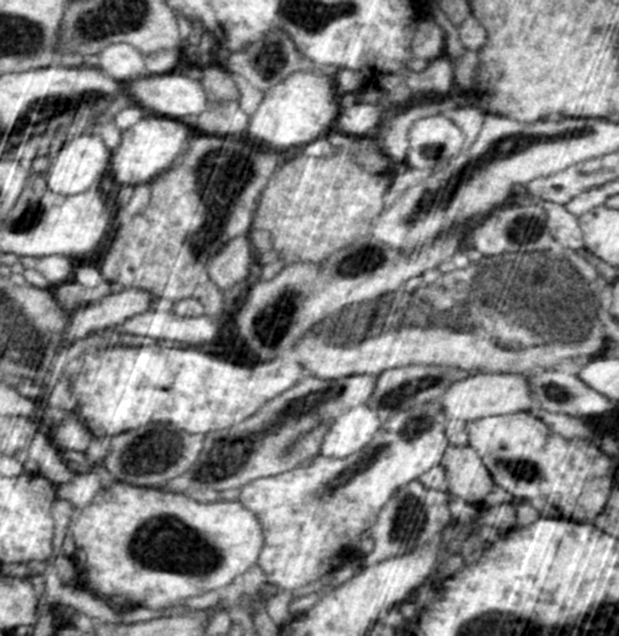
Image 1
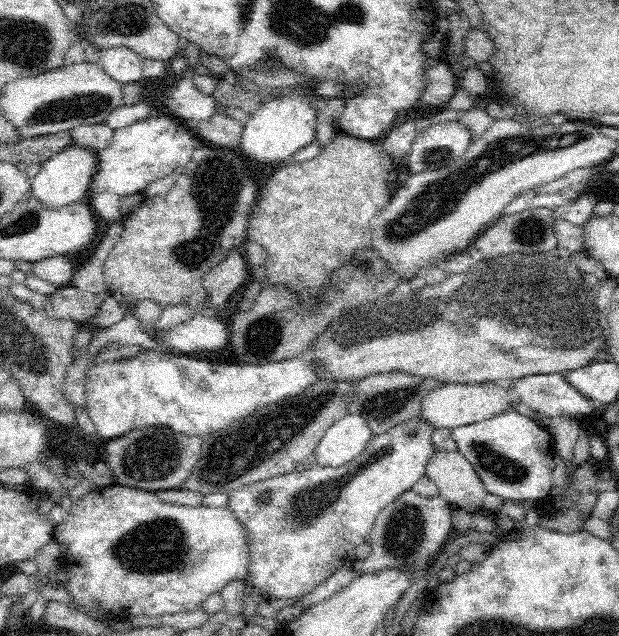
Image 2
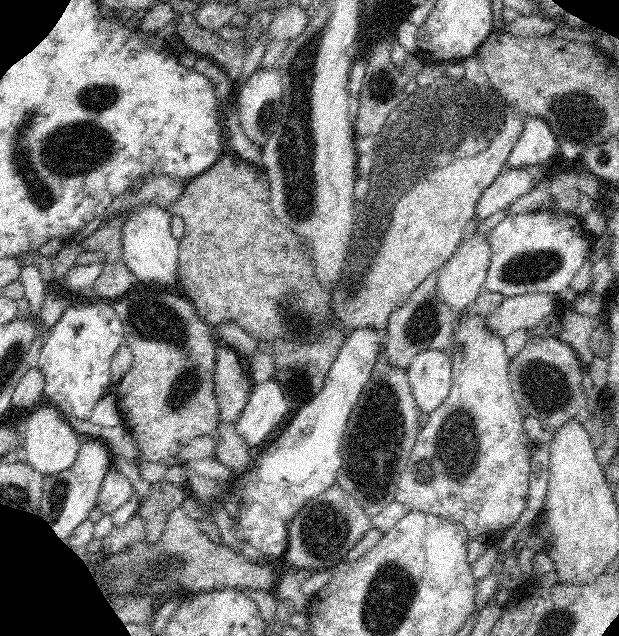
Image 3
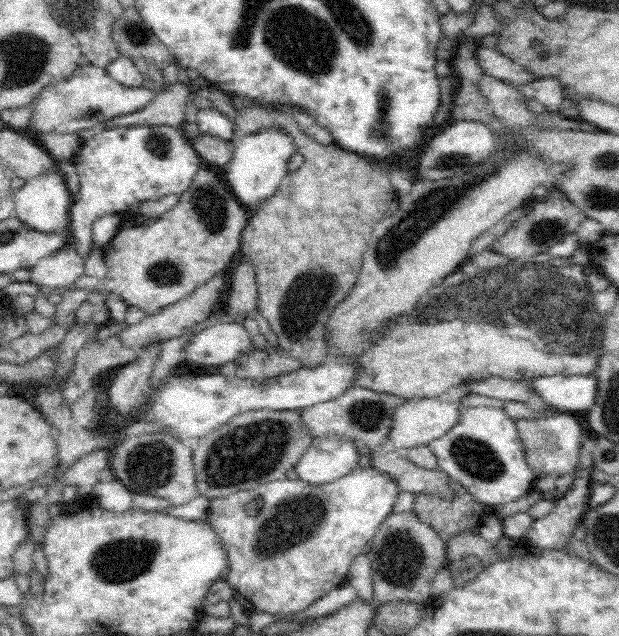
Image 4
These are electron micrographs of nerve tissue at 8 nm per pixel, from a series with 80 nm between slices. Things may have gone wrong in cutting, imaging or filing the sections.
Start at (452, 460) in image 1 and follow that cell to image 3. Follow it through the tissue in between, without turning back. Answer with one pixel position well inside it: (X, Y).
(525, 311)

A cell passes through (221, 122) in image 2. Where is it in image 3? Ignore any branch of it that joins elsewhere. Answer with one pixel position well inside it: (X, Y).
(114, 279)

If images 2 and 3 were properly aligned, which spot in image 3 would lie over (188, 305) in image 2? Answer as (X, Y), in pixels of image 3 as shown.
(224, 406)

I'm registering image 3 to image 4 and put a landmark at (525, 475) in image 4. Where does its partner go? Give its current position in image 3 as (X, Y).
(566, 245)

